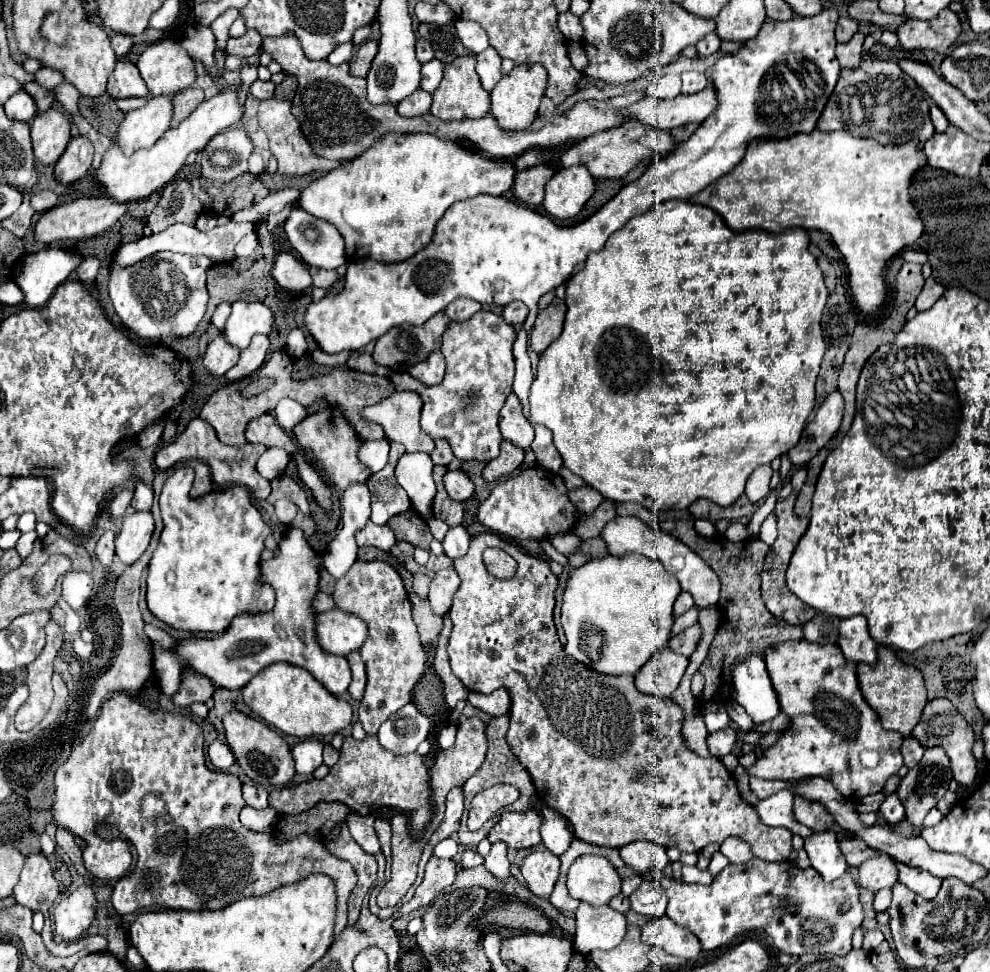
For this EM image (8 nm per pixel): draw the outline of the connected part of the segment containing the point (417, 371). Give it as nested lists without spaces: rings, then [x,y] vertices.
[[[437,350],[437,352],[433,352],[433,356],[429,356],[427,360],[415,364],[413,368],[409,368],[409,374],[411,374],[415,380],[419,380],[419,382],[423,382],[423,384],[427,384],[427,386],[439,384],[439,382],[443,380],[443,376],[445,376],[445,360],[443,360],[441,352]]]

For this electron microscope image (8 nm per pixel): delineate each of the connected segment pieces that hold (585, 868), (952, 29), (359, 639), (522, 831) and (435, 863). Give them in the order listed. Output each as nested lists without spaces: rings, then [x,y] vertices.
[[[579,856],[569,868],[567,890],[577,900],[603,906],[621,894],[621,878],[605,856]]]
[[[949,8],[937,16],[937,20],[907,20],[897,28],[899,44],[905,50],[935,50],[939,54],[949,52],[961,34],[961,22]]]
[[[345,610],[321,612],[317,620],[319,642],[329,654],[347,656],[349,652],[359,650],[369,636],[367,622]]]
[[[535,810],[503,812],[501,820],[491,828],[489,842],[505,842],[509,848],[533,848],[541,842],[541,816]]]
[[[435,856],[427,862],[425,876],[421,886],[417,888],[411,902],[401,906],[401,914],[409,914],[417,908],[429,906],[439,894],[443,894],[445,888],[449,888],[455,880],[455,862],[453,860],[437,860]]]

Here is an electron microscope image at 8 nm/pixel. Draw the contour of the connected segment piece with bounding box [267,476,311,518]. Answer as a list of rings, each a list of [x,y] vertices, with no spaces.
[[[277,476],[277,478],[271,480],[271,494],[269,494],[267,502],[269,504],[275,504],[275,500],[279,500],[279,498],[293,500],[299,506],[299,510],[307,518],[311,518],[311,510],[309,510],[309,504],[307,504],[305,490],[293,478],[289,478],[289,476]]]

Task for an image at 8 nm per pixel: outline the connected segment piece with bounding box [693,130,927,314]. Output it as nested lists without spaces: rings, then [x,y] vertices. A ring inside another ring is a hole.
[[[813,130],[809,134],[793,134],[793,136],[787,136],[787,138],[757,138],[757,140],[749,142],[749,148],[747,148],[743,160],[729,174],[725,174],[723,178],[719,178],[717,184],[713,184],[713,186],[709,186],[705,190],[709,198],[701,200],[701,196],[699,196],[699,198],[693,198],[693,202],[713,208],[717,214],[723,216],[723,220],[727,222],[727,226],[731,230],[735,230],[735,232],[743,232],[743,230],[751,230],[751,228],[761,228],[761,230],[777,234],[777,232],[783,232],[787,228],[805,228],[805,230],[821,230],[821,232],[831,234],[833,242],[837,244],[839,252],[843,254],[843,258],[847,262],[847,268],[849,268],[849,286],[851,286],[851,292],[853,292],[853,298],[855,298],[857,306],[865,314],[877,314],[881,310],[883,302],[885,302],[885,292],[887,292],[887,286],[885,286],[885,280],[883,280],[885,262],[891,256],[897,256],[905,246],[913,244],[923,234],[921,218],[917,216],[917,210],[913,208],[913,204],[909,204],[909,180],[911,180],[913,172],[917,172],[917,168],[921,168],[925,164],[927,164],[925,154],[921,150],[917,150],[917,144],[901,144],[901,146],[879,144],[877,140],[855,138],[855,136],[849,136],[845,132],[817,132],[817,130]]]

